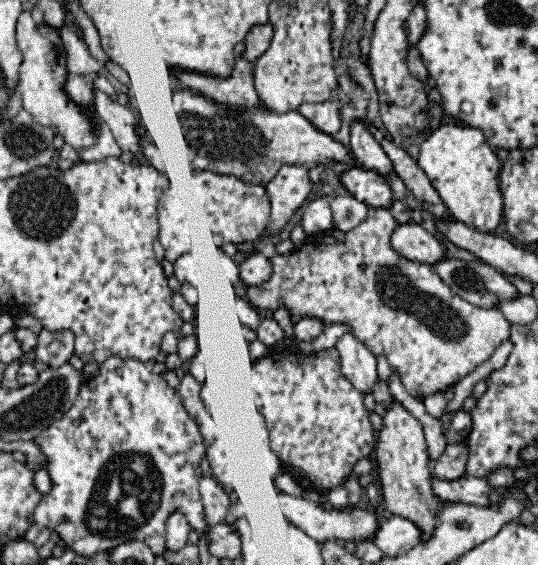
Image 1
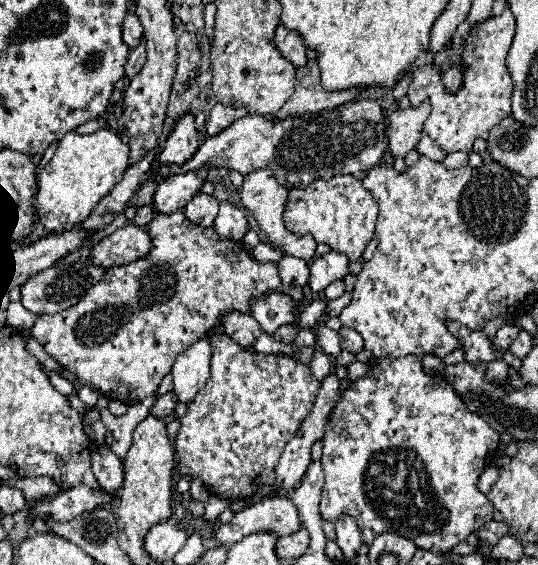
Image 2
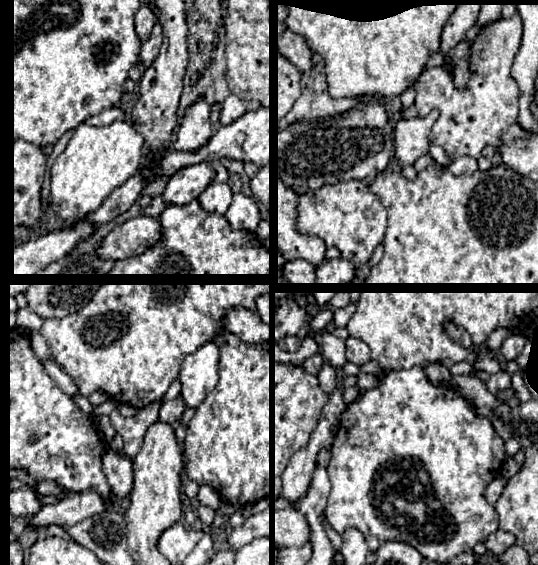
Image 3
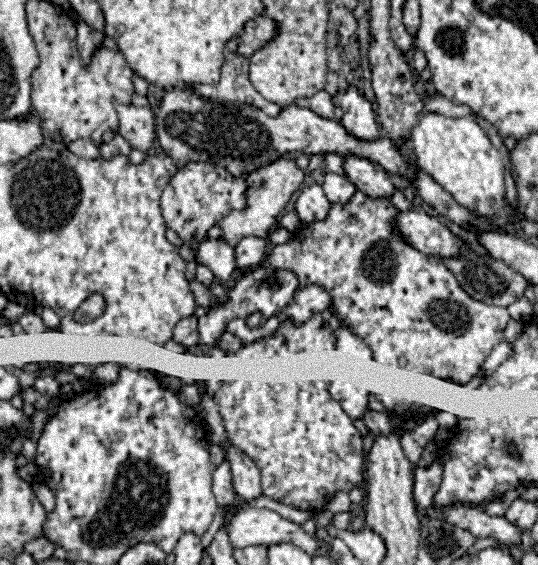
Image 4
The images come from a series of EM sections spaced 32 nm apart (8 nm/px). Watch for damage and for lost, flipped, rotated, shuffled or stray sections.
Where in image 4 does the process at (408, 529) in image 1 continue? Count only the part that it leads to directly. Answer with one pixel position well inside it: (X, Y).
(368, 546)

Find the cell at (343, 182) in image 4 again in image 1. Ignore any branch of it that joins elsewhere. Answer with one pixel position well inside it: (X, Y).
(347, 213)

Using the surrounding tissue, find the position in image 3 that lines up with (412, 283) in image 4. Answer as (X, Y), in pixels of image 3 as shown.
(137, 299)

